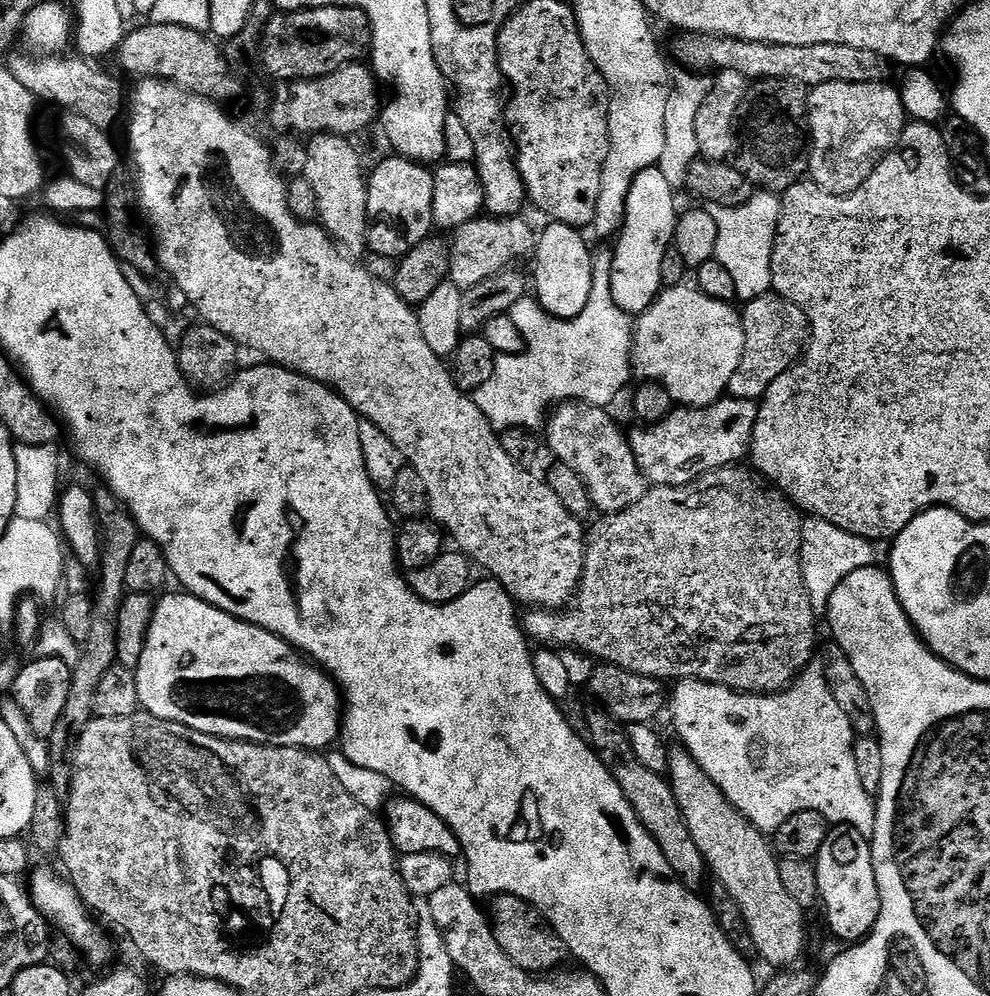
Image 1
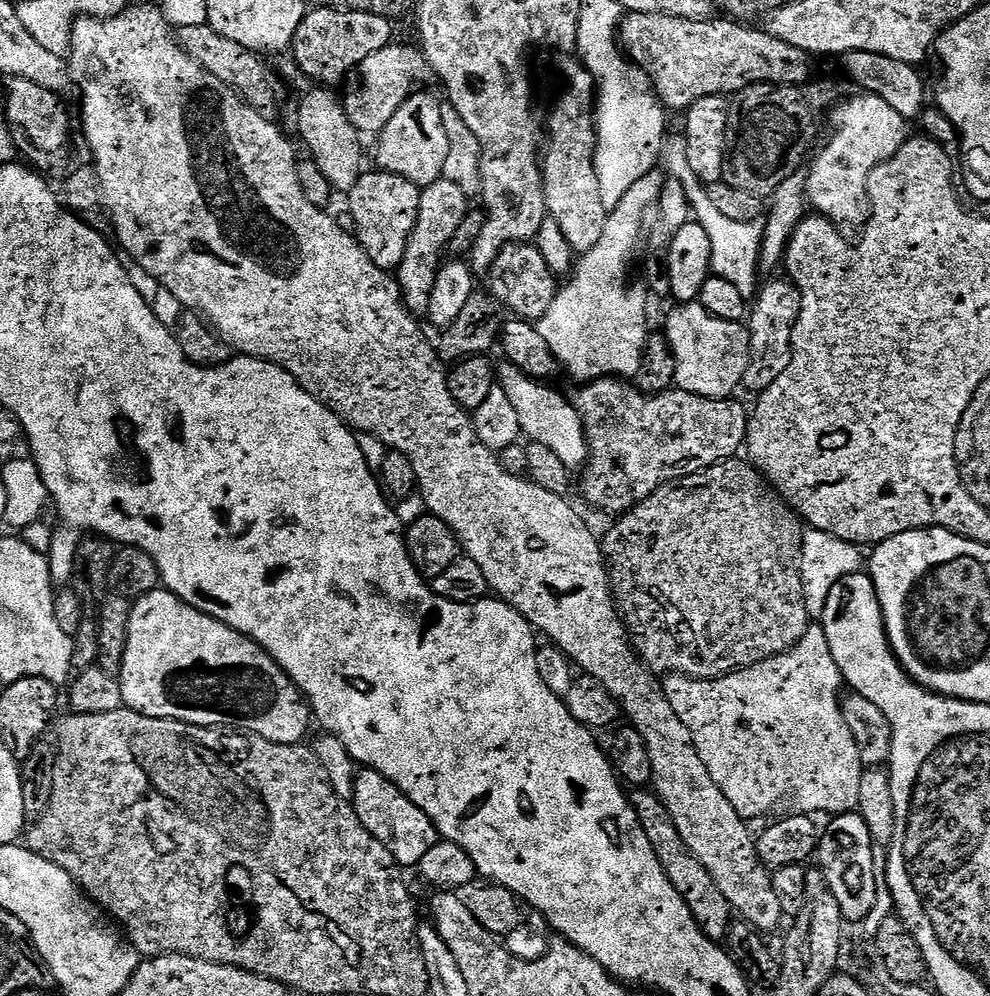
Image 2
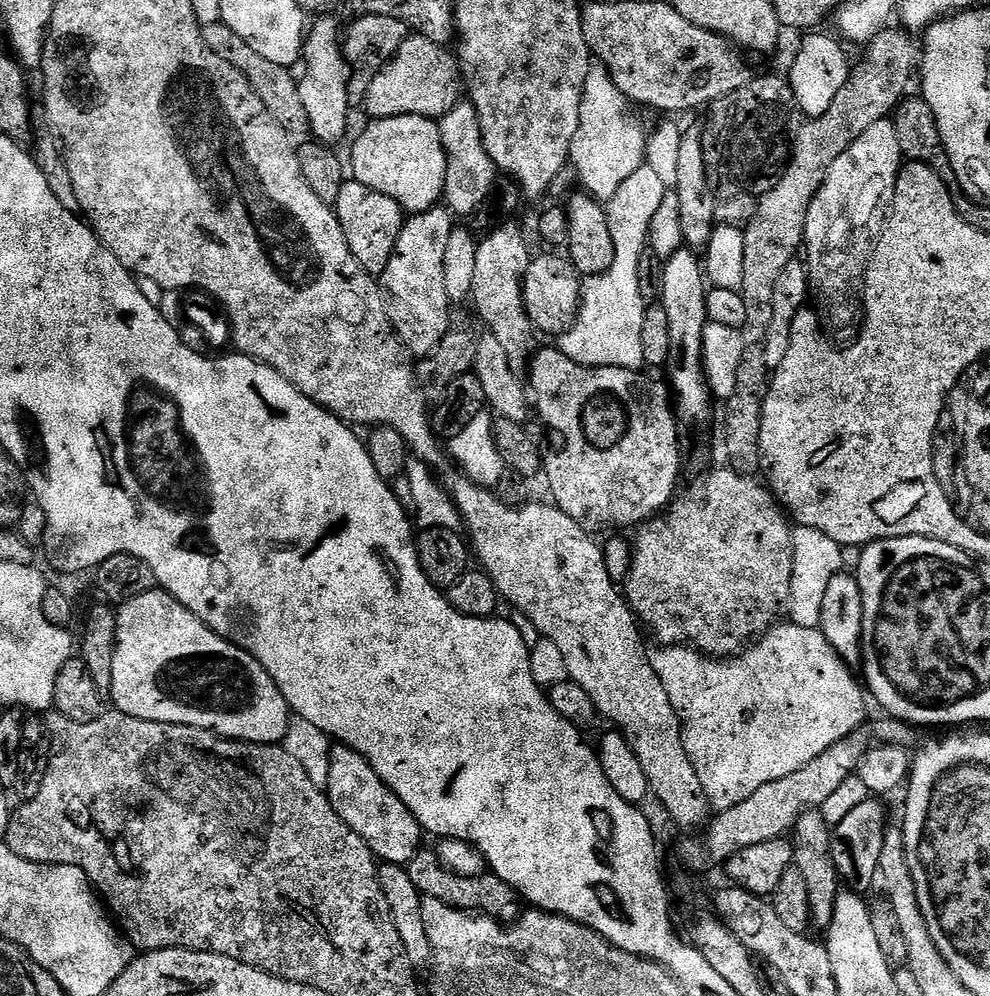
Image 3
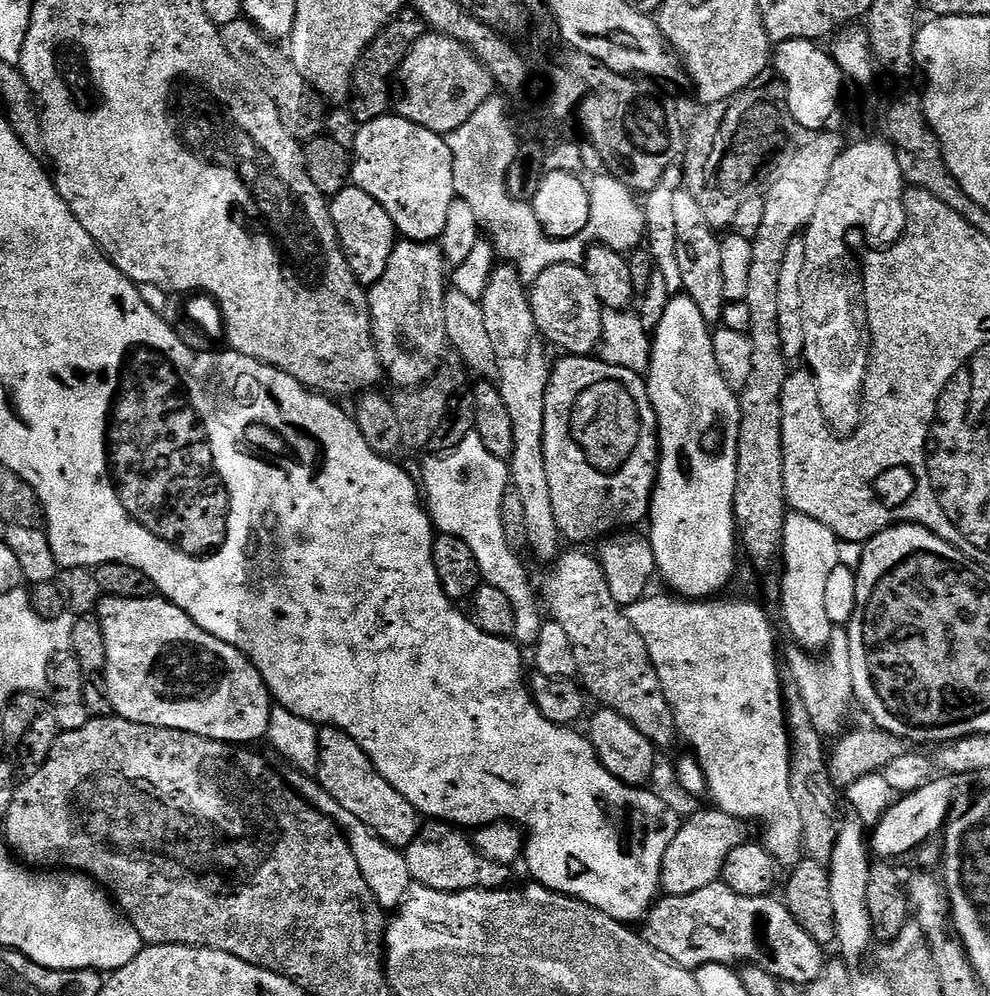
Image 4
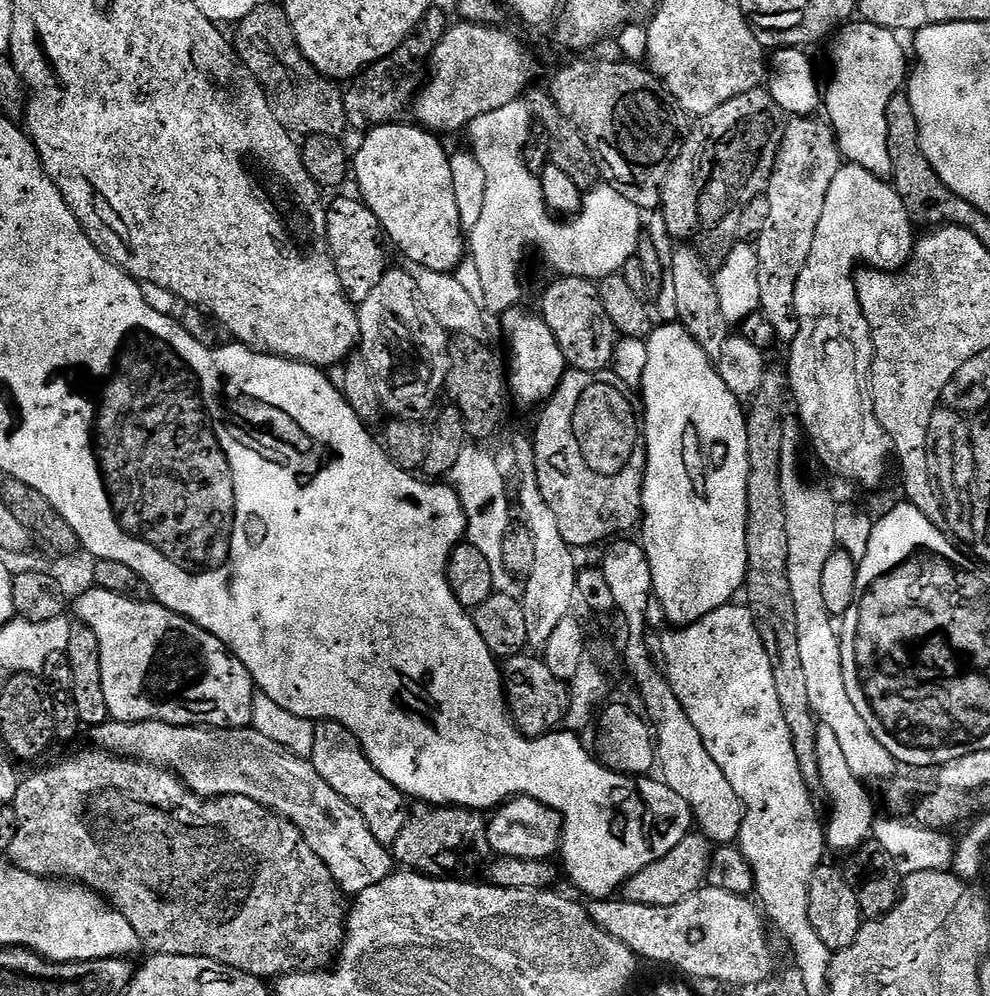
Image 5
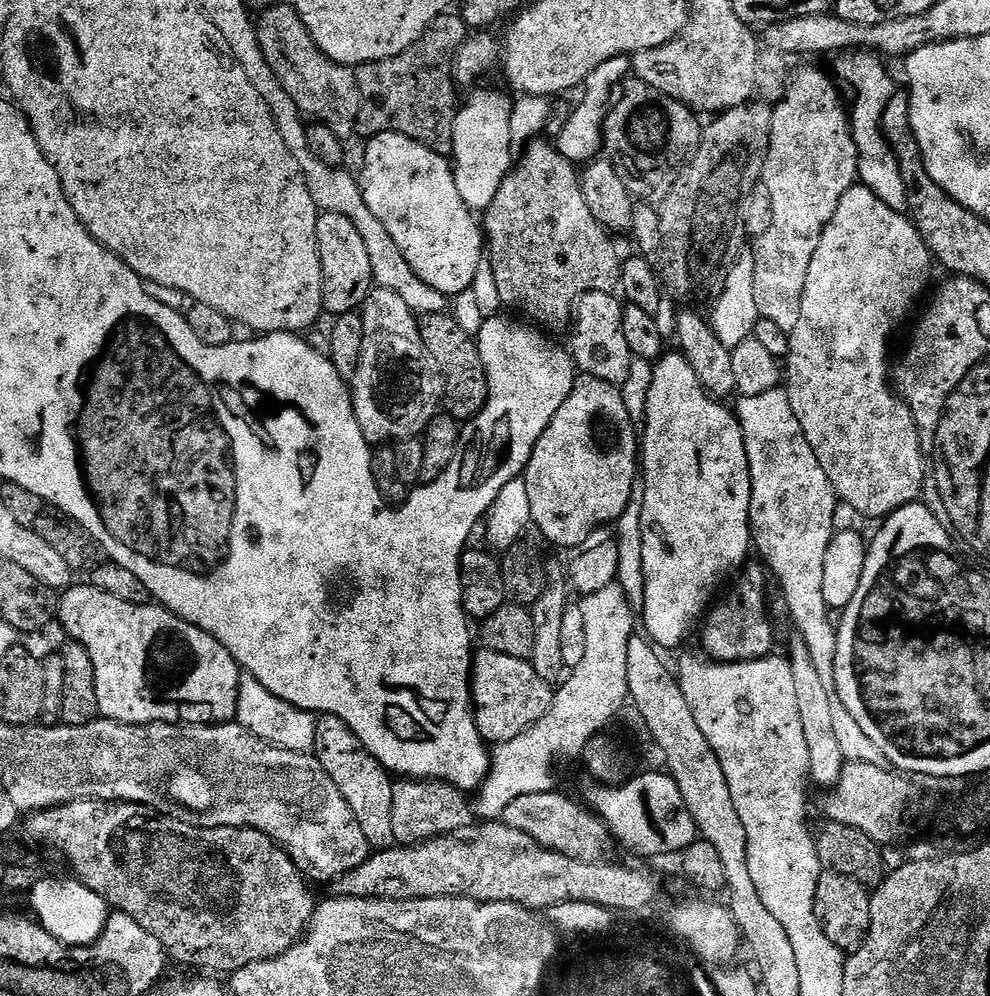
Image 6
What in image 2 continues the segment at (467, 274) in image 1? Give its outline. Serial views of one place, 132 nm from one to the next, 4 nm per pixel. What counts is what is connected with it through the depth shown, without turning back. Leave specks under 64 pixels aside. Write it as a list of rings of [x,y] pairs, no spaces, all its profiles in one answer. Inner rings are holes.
[[[531,243],[508,244],[494,258],[491,268],[486,273],[487,291],[494,297],[497,305],[509,308],[513,317],[535,322],[550,310],[558,291],[557,273],[550,270],[546,258]]]

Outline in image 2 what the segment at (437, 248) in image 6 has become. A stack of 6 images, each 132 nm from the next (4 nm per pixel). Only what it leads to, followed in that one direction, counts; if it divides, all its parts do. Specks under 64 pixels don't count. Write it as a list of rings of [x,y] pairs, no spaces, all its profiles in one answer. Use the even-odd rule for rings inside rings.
[[[417,90],[409,96],[396,113],[390,118],[390,122],[378,133],[380,140],[376,144],[375,167],[381,172],[398,174],[410,182],[414,182],[420,189],[429,188],[434,181],[441,179],[446,166],[446,126],[442,126],[441,101],[438,102],[428,93],[428,90]]]

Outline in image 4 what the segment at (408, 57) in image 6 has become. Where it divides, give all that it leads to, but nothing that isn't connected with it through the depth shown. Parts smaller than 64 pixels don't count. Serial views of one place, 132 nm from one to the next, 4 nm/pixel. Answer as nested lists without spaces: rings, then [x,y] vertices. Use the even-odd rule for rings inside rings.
[[[408,10],[387,24],[374,38],[374,42],[364,49],[364,55],[352,70],[350,81],[350,105],[352,104],[352,116],[357,125],[369,124],[389,111],[390,79],[404,61],[404,55],[411,50],[412,43],[425,34],[424,21],[415,11]]]

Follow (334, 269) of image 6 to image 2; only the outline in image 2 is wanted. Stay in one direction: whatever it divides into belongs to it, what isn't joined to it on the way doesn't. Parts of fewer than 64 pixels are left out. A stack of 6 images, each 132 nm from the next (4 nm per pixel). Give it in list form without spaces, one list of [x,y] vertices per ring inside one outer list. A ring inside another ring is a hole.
[[[371,171],[361,174],[351,192],[347,193],[348,208],[352,211],[351,227],[354,229],[357,242],[370,258],[370,262],[374,262],[374,266],[385,270],[396,270],[399,269],[406,254],[410,234],[418,222],[422,189],[398,174]]]

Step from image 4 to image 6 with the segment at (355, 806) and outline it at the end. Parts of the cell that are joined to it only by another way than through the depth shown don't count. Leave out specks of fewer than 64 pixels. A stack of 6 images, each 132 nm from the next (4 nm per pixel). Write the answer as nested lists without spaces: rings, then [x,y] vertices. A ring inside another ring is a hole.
[[[321,715],[316,721],[316,746],[314,755],[330,774],[334,786],[346,798],[350,810],[354,810],[354,818],[358,818],[358,826],[366,838],[369,849],[383,850],[394,844],[394,826],[390,823],[392,813],[393,777],[388,769],[383,768],[376,759],[366,751],[362,741],[353,734],[350,726],[337,716]]]

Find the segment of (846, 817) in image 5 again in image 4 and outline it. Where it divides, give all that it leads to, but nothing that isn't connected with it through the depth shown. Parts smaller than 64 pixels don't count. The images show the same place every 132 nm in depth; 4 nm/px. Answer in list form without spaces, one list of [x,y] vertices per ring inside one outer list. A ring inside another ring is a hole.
[[[851,818],[839,825],[836,833],[836,841],[834,842],[834,854],[831,862],[828,863],[828,877],[830,878],[830,903],[834,906],[834,922],[836,923],[835,947],[840,947],[840,952],[845,961],[860,960],[868,952],[868,943],[873,943],[872,923],[870,922],[870,914],[868,913],[868,903],[866,902],[866,886],[868,885],[868,870],[870,867],[870,856],[866,851],[866,830],[859,823],[861,821]]]

